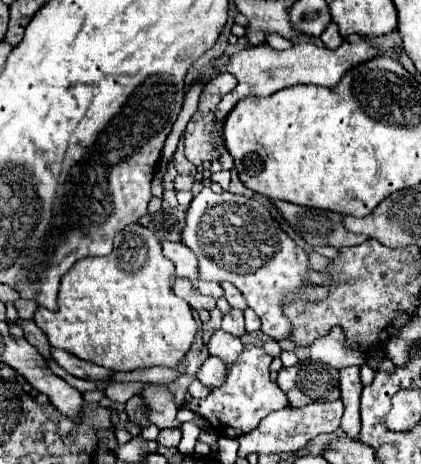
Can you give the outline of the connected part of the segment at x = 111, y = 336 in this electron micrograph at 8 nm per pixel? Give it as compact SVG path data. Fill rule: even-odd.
M129 224L115 236L115 248L109 256L83 258L61 278L59 310L49 312L39 308L35 312L35 324L49 336L53 348L67 350L81 360L105 366L113 372L131 372L151 366L175 368L189 352L197 334L197 324L191 306L173 294L173 280L175 266L161 254L157 236L141 224Z

